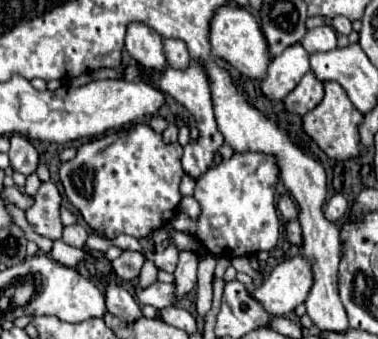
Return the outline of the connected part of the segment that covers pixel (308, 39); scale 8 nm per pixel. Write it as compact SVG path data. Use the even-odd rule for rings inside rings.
M322 25L322 27L308 29L306 35L304 35L304 39L302 39L302 47L308 53L336 49L336 31L330 25Z

